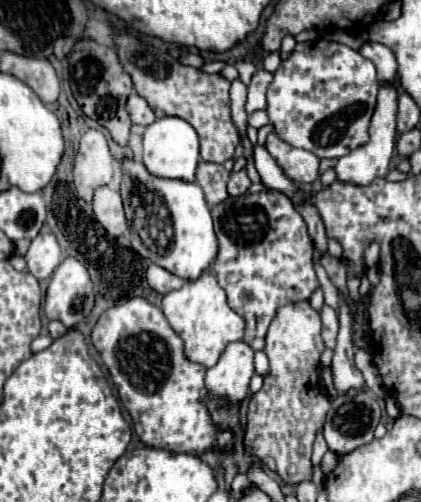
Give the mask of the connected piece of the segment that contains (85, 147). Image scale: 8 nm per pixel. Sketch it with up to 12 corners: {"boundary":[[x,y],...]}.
{"boundary":[[89,129],[75,157],[75,189],[87,203],[113,179],[113,155]]}

